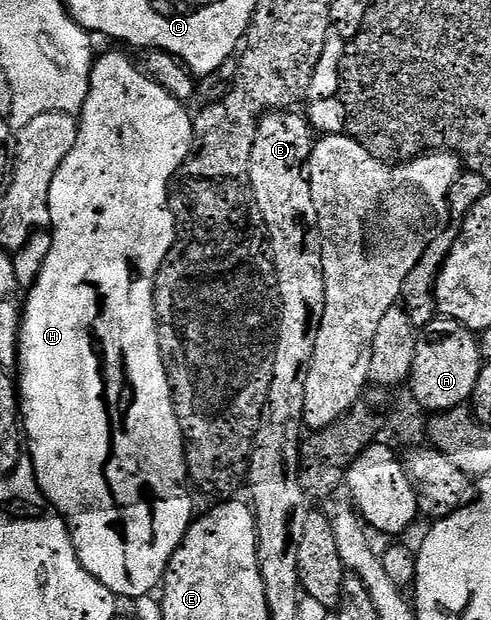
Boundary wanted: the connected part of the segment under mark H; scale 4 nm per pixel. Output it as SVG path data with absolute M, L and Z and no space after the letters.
M107 52L103 57L101 55L94 61L91 70L91 81L89 82L88 98L84 102L81 115L78 117L78 132L76 134L76 144L72 146L68 156L60 164L55 177L52 178L52 184L46 187L48 192L47 204L51 211L51 222L49 227L49 239L51 242L51 249L45 258L45 266L41 266L41 274L37 278L37 282L26 293L27 308L22 309L21 323L19 325L19 359L17 361L17 399L19 401L19 411L21 413L21 428L27 436L31 439L31 453L29 459L31 461L31 468L35 471L35 481L39 484L39 491L43 493L48 504L59 513L67 522L67 533L71 536L71 541L75 547L77 558L81 562L81 566L93 578L97 578L97 582L101 582L101 586L105 586L116 598L123 596L127 600L139 600L142 596L147 596L151 591L158 589L163 583L163 576L167 572L169 562L173 558L173 554L179 549L179 544L183 541L183 536L187 533L188 528L193 523L193 515L191 511L194 510L195 504L191 501L192 489L189 487L189 477L187 475L187 458L185 455L185 441L183 438L183 431L177 422L177 414L175 413L175 403L171 397L170 391L163 390L163 392L142 392L142 388L151 388L158 380L161 380L160 373L163 372L163 355L159 349L159 327L155 324L155 279L161 270L161 266L165 262L165 258L171 252L171 247L175 244L175 237L177 235L175 230L175 215L171 213L169 207L169 187L171 181L174 179L176 172L180 166L187 160L188 153L191 152L193 147L193 116L189 111L186 112L184 105L180 101L175 100L170 94L165 91L159 81L152 78L142 67L137 66L127 56L122 56L119 52Z

